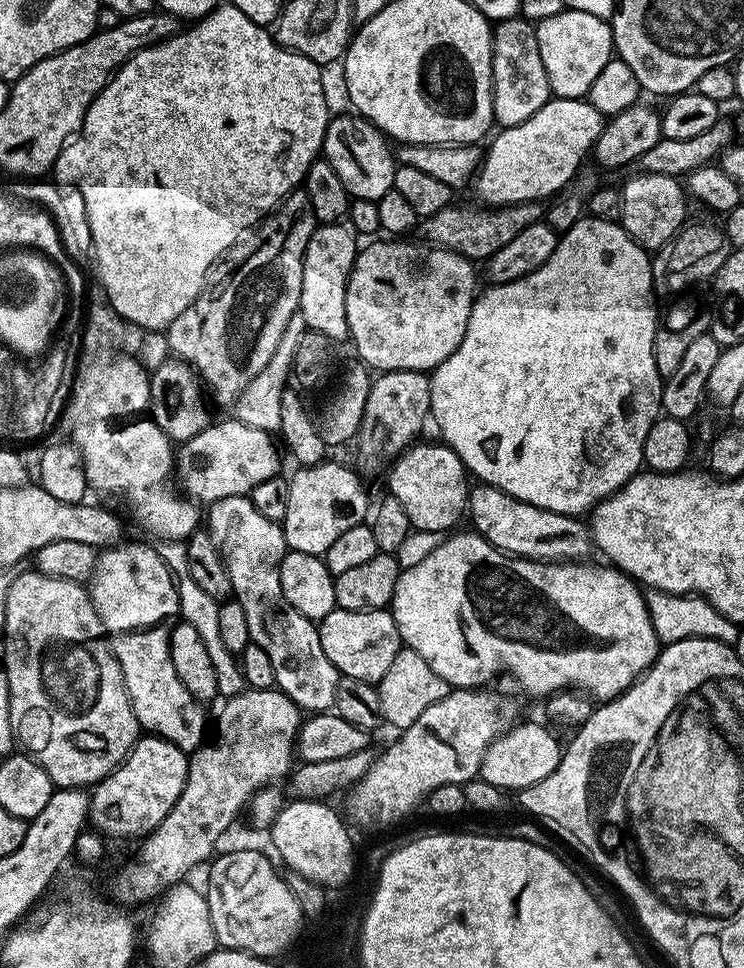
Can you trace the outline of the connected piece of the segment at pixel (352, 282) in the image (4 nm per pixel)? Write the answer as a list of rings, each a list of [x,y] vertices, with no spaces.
[[[384,238],[384,239],[388,239],[388,240],[377,239],[375,242],[372,242],[372,243],[377,242],[377,244],[372,244],[369,246],[369,248],[361,247],[356,257],[356,265],[352,267],[352,277],[348,279],[348,293],[346,294],[346,310],[348,311],[348,326],[349,326],[351,335],[354,337],[354,340],[356,336],[356,344],[358,347],[360,347],[361,354],[364,355],[364,357],[362,357],[363,363],[367,365],[369,369],[387,370],[389,372],[393,372],[394,370],[414,370],[415,372],[431,373],[433,370],[437,368],[439,364],[441,364],[442,362],[446,362],[446,358],[450,358],[450,354],[454,354],[454,350],[458,350],[458,346],[464,340],[464,335],[466,334],[466,330],[468,329],[468,319],[470,318],[470,314],[472,313],[474,297],[477,295],[476,272],[474,269],[472,269],[472,268],[475,268],[473,261],[467,260],[465,256],[460,256],[456,252],[451,252],[449,248],[437,248],[435,246],[429,246],[427,243],[424,243],[424,242],[419,242],[420,244],[403,244],[403,242],[400,241],[403,239],[400,239],[400,238]]]

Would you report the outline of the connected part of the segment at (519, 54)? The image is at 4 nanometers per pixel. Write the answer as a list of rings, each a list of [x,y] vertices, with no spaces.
[[[523,18],[495,23],[492,34],[492,118],[500,128],[513,128],[530,118],[550,99],[535,27]]]

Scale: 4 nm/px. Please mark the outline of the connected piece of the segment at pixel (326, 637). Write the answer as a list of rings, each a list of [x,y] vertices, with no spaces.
[[[335,607],[329,616],[319,621],[320,641],[324,651],[324,660],[336,668],[341,677],[349,676],[352,682],[378,682],[390,670],[396,655],[402,651],[400,630],[396,626],[396,620],[391,611],[383,608],[370,608],[357,610],[354,608]]]

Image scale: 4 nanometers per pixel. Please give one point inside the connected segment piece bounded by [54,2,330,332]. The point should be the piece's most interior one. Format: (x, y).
(193, 140)

